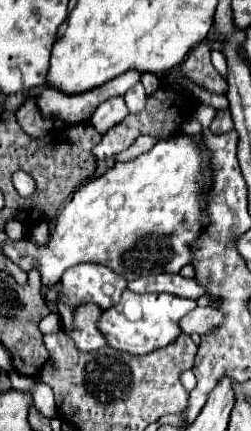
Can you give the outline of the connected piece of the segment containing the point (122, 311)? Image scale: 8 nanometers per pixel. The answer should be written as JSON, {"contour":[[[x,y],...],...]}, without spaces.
{"contour":[[[126,290],[120,302],[110,310],[102,312],[96,324],[110,348],[134,356],[142,356],[174,342],[174,338],[182,334],[182,330],[178,330],[180,318],[194,308],[196,302],[188,298],[172,298],[170,294],[134,294]]]}

